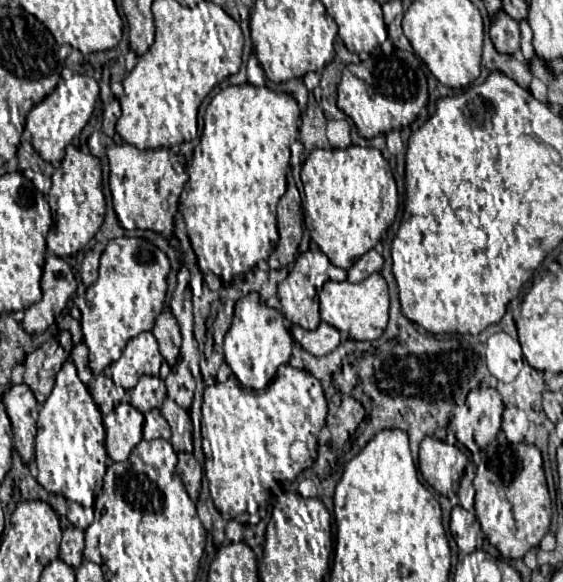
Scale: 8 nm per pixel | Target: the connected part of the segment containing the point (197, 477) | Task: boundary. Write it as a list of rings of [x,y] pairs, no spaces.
[[[179,453],[179,463],[177,463],[177,473],[185,485],[185,491],[193,501],[199,501],[201,495],[201,477],[203,477],[203,467],[195,461],[193,455],[189,453]]]

